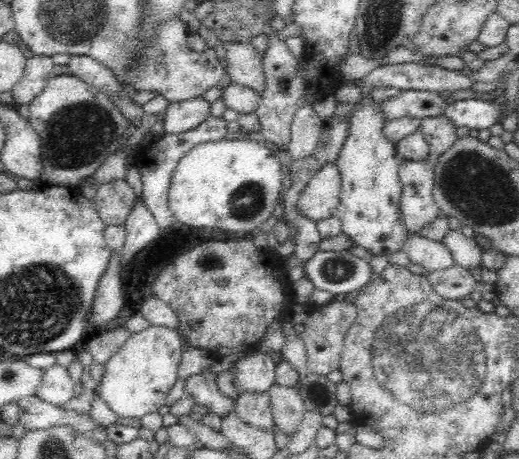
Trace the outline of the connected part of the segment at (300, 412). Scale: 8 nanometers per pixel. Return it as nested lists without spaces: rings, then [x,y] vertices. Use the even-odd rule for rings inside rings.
[[[274,383],[267,392],[275,426],[285,432],[289,439],[292,438],[298,432],[298,426],[307,412],[297,387],[285,387]]]

